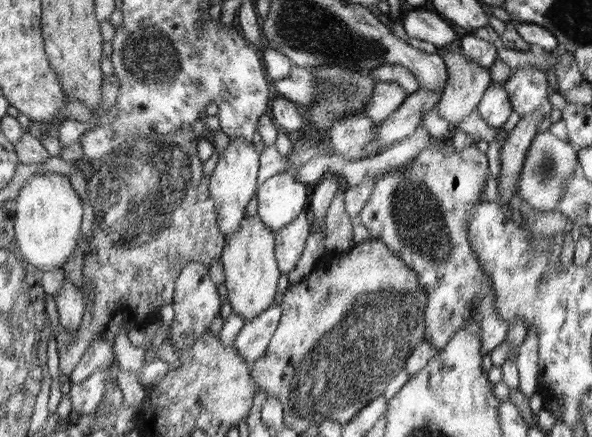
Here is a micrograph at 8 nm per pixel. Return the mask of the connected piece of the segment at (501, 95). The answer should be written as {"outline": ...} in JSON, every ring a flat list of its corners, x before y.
{"outline":[[499,83,489,85,484,99,477,105,476,113,491,127,501,128,503,123,513,114,513,104,507,90]]}

